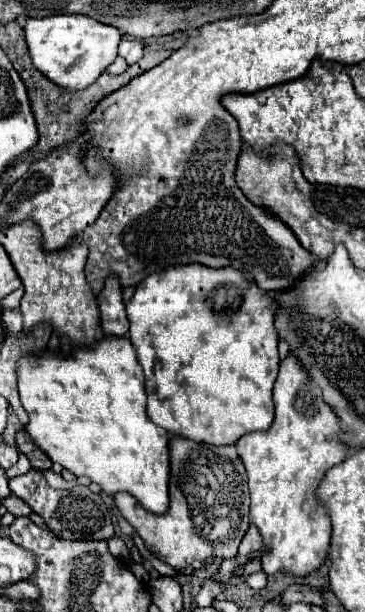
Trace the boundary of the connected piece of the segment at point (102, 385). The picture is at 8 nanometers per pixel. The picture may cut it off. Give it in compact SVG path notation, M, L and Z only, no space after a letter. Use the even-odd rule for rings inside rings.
M101 338L91 350L75 350L73 354L69 354L67 358L61 356L53 356L53 354L43 354L39 360L35 358L27 358L27 362L23 362L23 366L19 366L19 398L21 404L25 408L25 412L29 414L29 424L25 426L25 430L29 432L29 436L37 442L37 446L57 464L61 464L65 470L73 472L75 476L87 476L91 482L99 484L101 490L105 494L117 494L117 492L129 492L137 498L137 502L151 514L163 514L169 510L169 432L155 426L145 410L145 384L143 380L139 380L135 374L139 374L139 362L135 358L135 348L131 346L129 338Z

